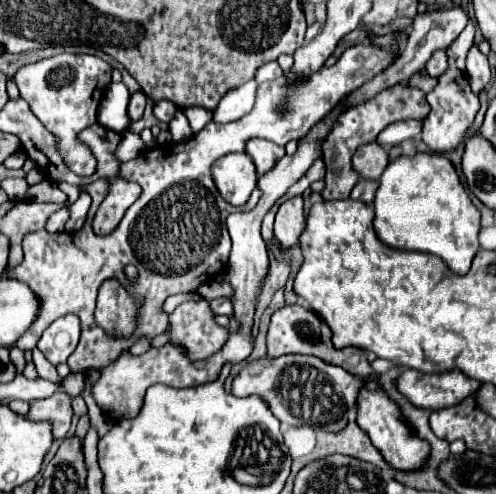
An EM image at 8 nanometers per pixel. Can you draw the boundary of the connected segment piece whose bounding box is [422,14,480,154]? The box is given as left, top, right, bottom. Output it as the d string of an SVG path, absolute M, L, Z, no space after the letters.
M468 14L468 24L466 28L462 30L462 34L458 36L458 40L446 50L448 54L448 70L438 78L438 86L426 96L428 98L428 104L432 106L430 114L426 116L424 120L424 128L422 128L422 140L424 144L432 150L432 152L448 152L448 150L454 150L462 140L464 140L464 134L468 130L468 126L474 122L474 116L480 108L478 104L478 96L470 90L470 84L468 84L468 78L466 78L466 70L464 70L464 60L466 60L466 54L474 42L474 22Z

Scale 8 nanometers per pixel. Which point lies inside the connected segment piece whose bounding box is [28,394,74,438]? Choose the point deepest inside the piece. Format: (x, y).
(58, 409)

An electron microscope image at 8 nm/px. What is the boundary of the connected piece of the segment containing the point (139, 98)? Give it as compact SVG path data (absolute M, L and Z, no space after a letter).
M134 92L132 98L130 98L130 104L128 104L128 116L130 120L140 120L142 114L144 114L144 108L146 108L146 96L142 92Z

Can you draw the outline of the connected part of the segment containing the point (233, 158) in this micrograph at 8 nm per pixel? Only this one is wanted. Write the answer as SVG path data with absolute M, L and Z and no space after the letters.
M228 154L220 158L212 168L212 176L222 198L232 206L244 206L258 186L254 162L246 158L246 154Z

